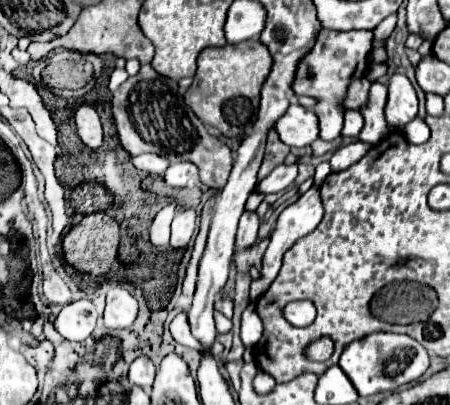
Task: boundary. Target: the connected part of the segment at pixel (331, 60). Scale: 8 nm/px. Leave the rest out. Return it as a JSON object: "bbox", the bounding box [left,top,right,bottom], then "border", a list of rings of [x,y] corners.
{"bbox":[292,30,372,140],"border":[[[320,30],[318,38],[316,38],[316,44],[314,48],[298,62],[298,68],[296,68],[296,74],[294,74],[294,82],[292,82],[292,90],[294,94],[298,96],[312,96],[312,98],[318,98],[318,104],[316,104],[316,114],[320,118],[320,138],[322,140],[334,140],[340,136],[342,132],[342,122],[344,122],[344,110],[342,110],[342,104],[344,104],[344,98],[346,98],[346,90],[350,86],[355,78],[364,76],[369,65],[370,53],[372,51],[372,32],[334,32],[334,30]]]}

